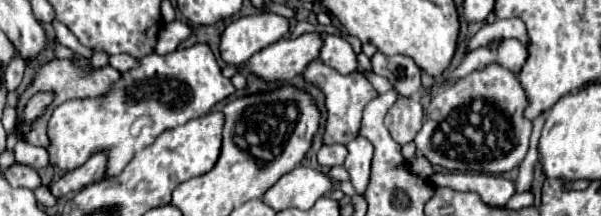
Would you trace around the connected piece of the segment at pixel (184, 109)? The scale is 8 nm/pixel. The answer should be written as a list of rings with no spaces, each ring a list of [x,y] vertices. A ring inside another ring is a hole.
[[[197,43],[167,55],[149,53],[149,57],[141,59],[139,67],[123,73],[107,97],[67,101],[53,111],[49,119],[51,145],[47,149],[51,165],[71,171],[81,167],[91,155],[105,151],[109,155],[107,177],[119,175],[133,155],[151,145],[163,131],[209,113],[215,103],[233,93],[235,87],[221,75],[209,45]],[[139,117],[149,117],[151,125],[135,125]]]

